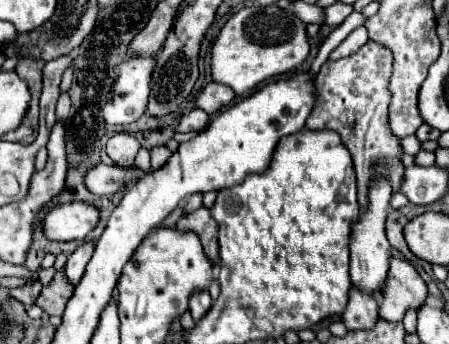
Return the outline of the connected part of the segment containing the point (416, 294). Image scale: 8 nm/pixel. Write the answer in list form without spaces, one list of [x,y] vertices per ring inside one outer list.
[[[390,257],[390,269],[382,287],[378,315],[386,321],[402,321],[406,309],[418,309],[428,295],[424,279],[404,259]]]

